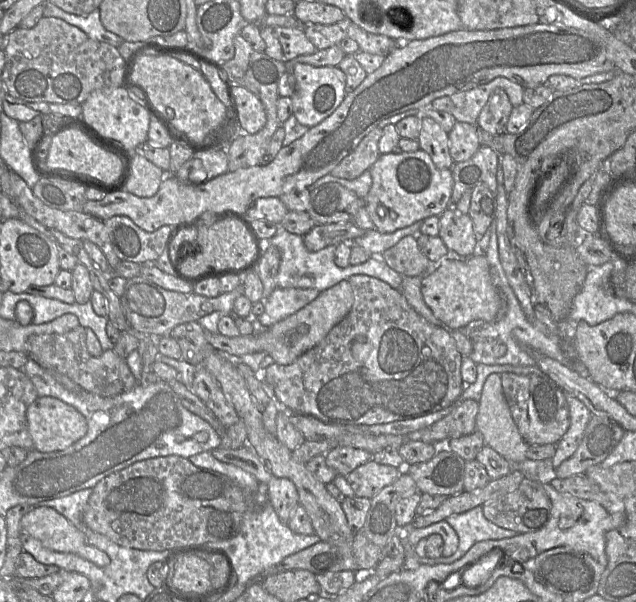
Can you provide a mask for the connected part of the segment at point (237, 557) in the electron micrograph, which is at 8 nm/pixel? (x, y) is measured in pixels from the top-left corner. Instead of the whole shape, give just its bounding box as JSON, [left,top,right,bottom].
[189,452,321,585]

